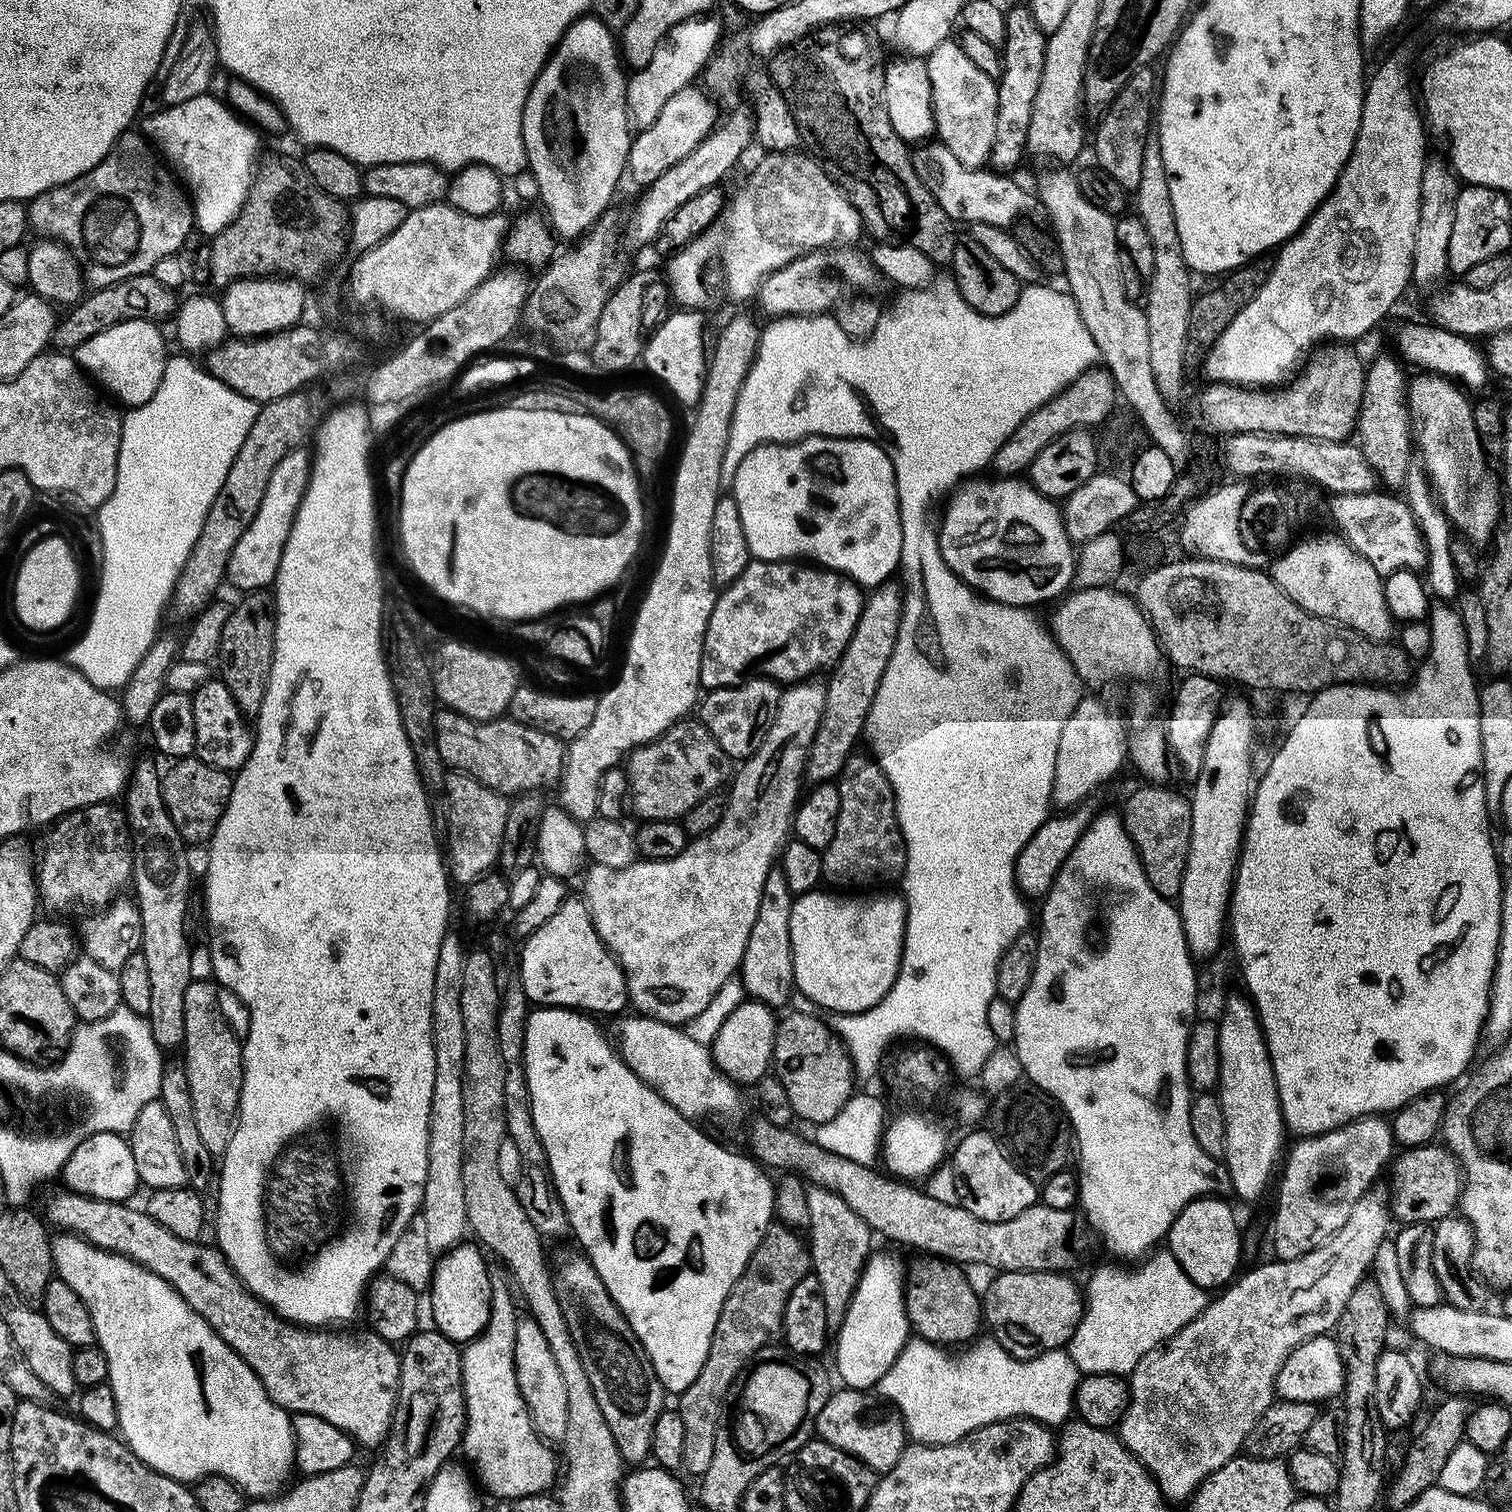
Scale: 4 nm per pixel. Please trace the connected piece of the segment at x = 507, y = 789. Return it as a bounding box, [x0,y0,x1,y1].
[432,710,565,798]

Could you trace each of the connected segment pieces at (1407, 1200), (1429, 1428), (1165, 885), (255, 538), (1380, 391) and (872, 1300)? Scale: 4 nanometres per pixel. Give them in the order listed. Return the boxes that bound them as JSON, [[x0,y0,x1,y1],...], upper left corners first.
[[1390,1143,1462,1225],[1386,1394,1470,1506],[1122,782,1192,897],[226,446,310,593],[1354,356,1414,490],[834,1251,910,1389]]

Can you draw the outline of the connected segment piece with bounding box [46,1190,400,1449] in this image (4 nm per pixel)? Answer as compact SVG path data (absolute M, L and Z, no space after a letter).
M61 1190L48 1204L49 1225L57 1224L60 1230L67 1230L73 1236L81 1236L89 1240L96 1248L105 1248L108 1252L116 1252L120 1256L130 1258L158 1274L195 1312L202 1314L206 1322L235 1350L254 1370L254 1374L262 1382L268 1397L279 1408L289 1414L314 1414L318 1418L326 1418L330 1426L338 1426L338 1430L348 1433L361 1449L379 1449L388 1438L392 1428L392 1415L396 1409L396 1396L400 1393L400 1356L397 1349L381 1336L369 1334L361 1340L352 1336L343 1336L340 1330L313 1330L308 1326L297 1326L287 1320L281 1320L268 1305L252 1295L244 1283L236 1276L236 1271L228 1265L228 1260L220 1249L211 1243L193 1242L174 1238L166 1226L158 1226L147 1211L131 1208L128 1202L100 1201L94 1197L83 1196L69 1190Z

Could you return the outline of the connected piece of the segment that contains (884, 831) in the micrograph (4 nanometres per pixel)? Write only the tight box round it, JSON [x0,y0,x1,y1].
[822,754,908,890]

